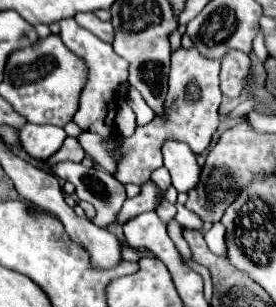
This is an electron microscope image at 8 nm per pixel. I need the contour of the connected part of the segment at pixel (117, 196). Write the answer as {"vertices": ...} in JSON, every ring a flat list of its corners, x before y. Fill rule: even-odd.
{"vertices":[[39,161,39,163,51,173,55,173,57,177,71,181,75,185,77,197,89,201,97,209,97,215,93,219,97,227,105,229,107,225,115,223,115,217,123,207,127,195,125,195,125,185,117,181,111,173,71,161,63,161,57,165,49,165,47,161]]}

